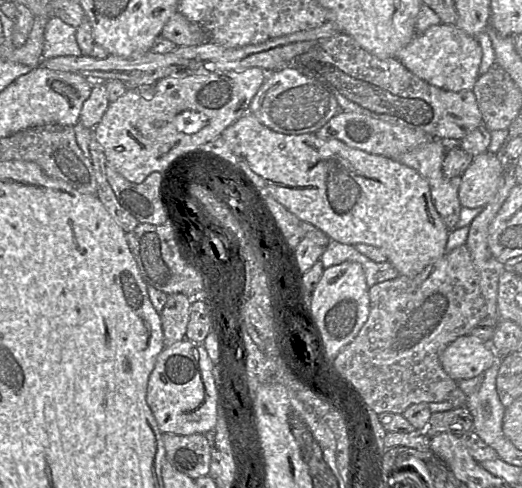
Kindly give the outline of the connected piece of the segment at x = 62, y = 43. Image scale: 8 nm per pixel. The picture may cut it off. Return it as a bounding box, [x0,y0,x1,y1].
[43,17,80,58]

